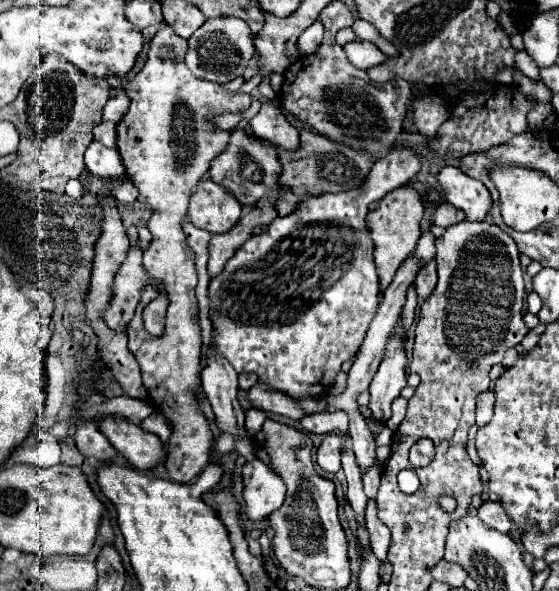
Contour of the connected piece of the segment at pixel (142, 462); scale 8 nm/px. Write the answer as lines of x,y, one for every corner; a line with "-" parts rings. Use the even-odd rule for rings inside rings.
106,416
98,426
116,452
136,470
150,470
156,462
166,458
164,444
156,438
156,434
140,430
140,426
130,424
124,418

